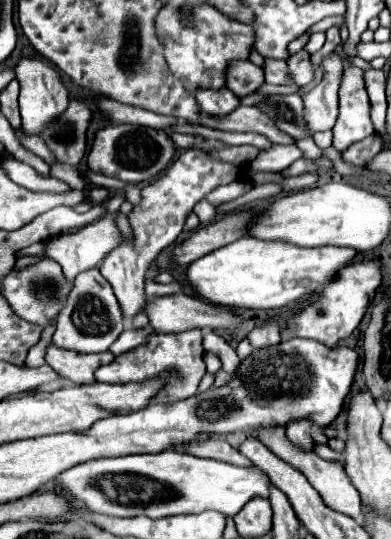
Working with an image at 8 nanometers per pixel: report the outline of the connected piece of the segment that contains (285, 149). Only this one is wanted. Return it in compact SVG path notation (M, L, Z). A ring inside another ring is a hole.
M272 144L268 150L262 150L250 162L250 168L264 172L282 172L302 156L304 154L296 144Z

